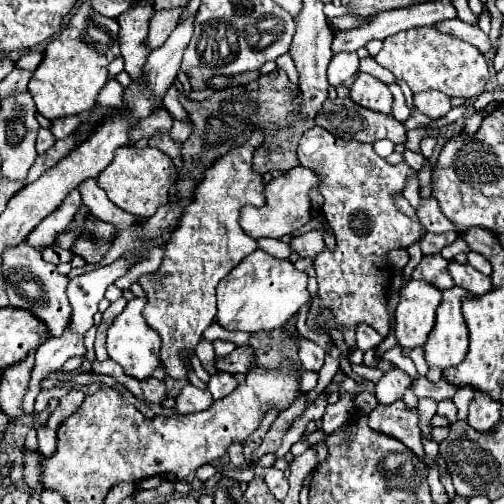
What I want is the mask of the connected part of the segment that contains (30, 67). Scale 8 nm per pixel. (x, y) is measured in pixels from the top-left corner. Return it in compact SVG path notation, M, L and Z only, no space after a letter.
M26 53L16 61L16 69L32 73L40 65L40 59L42 59L42 53Z

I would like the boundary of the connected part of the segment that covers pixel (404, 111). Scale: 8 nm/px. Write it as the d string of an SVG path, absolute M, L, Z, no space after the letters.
M390 83L388 85L388 89L390 89L390 93L394 95L394 107L392 107L392 115L402 123L402 121L406 121L408 117L410 117L410 109L406 107L406 101L404 101L404 95L402 95L402 91L400 91L400 87L396 85L396 83Z

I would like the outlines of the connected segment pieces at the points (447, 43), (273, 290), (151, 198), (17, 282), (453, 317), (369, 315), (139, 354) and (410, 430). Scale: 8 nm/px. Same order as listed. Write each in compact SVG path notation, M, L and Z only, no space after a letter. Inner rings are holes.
M416 27L408 31L400 31L388 39L384 39L382 51L376 55L376 63L384 69L392 71L396 77L404 79L412 93L438 89L448 97L478 97L490 79L488 61L480 49L460 39L452 39L450 35L436 33L434 27Z
M256 249L228 273L218 285L218 315L216 321L228 331L272 331L282 327L288 317L296 315L302 305L310 303L308 275L298 271L290 259L278 259L262 249Z
M124 145L116 149L114 161L98 175L98 185L106 191L114 205L140 219L148 219L168 201L168 191L174 185L174 163L156 147L138 149L134 145Z
M22 243L22 247L12 247L12 251L8 251L8 255L4 255L4 279L6 279L6 291L10 297L10 305L18 307L18 309L28 309L32 311L38 319L42 319L52 337L58 337L62 333L62 329L66 327L68 319L70 319L70 303L66 299L66 285L68 279L64 275L58 275L56 267L50 263L44 263L42 253L28 247L26 243ZM28 285L36 285L28 287Z
M460 287L442 293L442 303L436 311L436 325L424 343L424 359L428 367L454 367L468 353L468 329L460 311L464 297L470 297L470 293Z
M320 127L304 133L298 147L298 159L300 165L322 177L322 213L336 233L336 249L324 249L314 259L318 295L322 297L320 311L326 307L332 309L336 323L326 325L326 329L342 329L348 347L354 347L354 327L358 323L368 323L386 337L390 329L386 295L392 279L392 269L388 269L386 263L386 251L406 249L420 237L418 223L396 207L396 197L402 195L408 179L418 175L418 171L408 163L388 163L376 155L372 143L338 139Z
M134 297L132 301L128 301L126 309L114 319L114 323L108 329L108 341L106 341L106 349L110 359L114 359L116 363L120 363L124 367L124 371L136 379L146 379L152 375L152 371L158 367L160 359L156 355L156 347L160 347L160 337L156 335L156 331L152 331L142 317L142 309L146 307L148 299L146 297Z
M402 399L382 405L378 403L376 409L368 415L368 425L374 431L386 433L398 441L402 441L410 451L416 453L418 459L426 461L424 447L420 445L420 427L418 427L418 409L408 409Z

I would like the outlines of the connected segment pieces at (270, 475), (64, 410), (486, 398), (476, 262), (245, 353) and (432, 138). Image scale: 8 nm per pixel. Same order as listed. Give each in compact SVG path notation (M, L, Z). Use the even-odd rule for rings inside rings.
M264 469L264 479L266 479L266 485L270 487L270 491L274 493L274 497L282 501L289 490L289 484L284 473L278 469Z
M72 389L66 397L62 397L58 409L56 409L56 411L52 413L52 417L48 419L48 427L50 427L52 431L56 431L56 429L60 427L60 423L62 423L66 417L70 417L70 415L82 405L84 397L86 397L86 395L84 395L80 389Z
M476 393L472 403L470 403L470 411L468 411L468 423L476 429L476 431L488 431L490 427L496 425L496 421L500 419L500 401L492 399L488 393Z
M470 253L470 255L468 255L468 263L470 263L474 269L478 269L480 273L490 275L490 263L488 263L486 257L482 257L482 255L478 255L478 253Z
M250 345L244 347L236 347L228 357L220 359L216 357L216 367L218 371L228 371L228 373L246 373L250 363L254 359L254 349L250 349Z
M430 129L428 133L430 133L430 135L420 141L420 153L422 153L424 157L430 157L430 155L432 155L432 149L434 149L434 145L436 145L436 133L438 133L438 131Z

